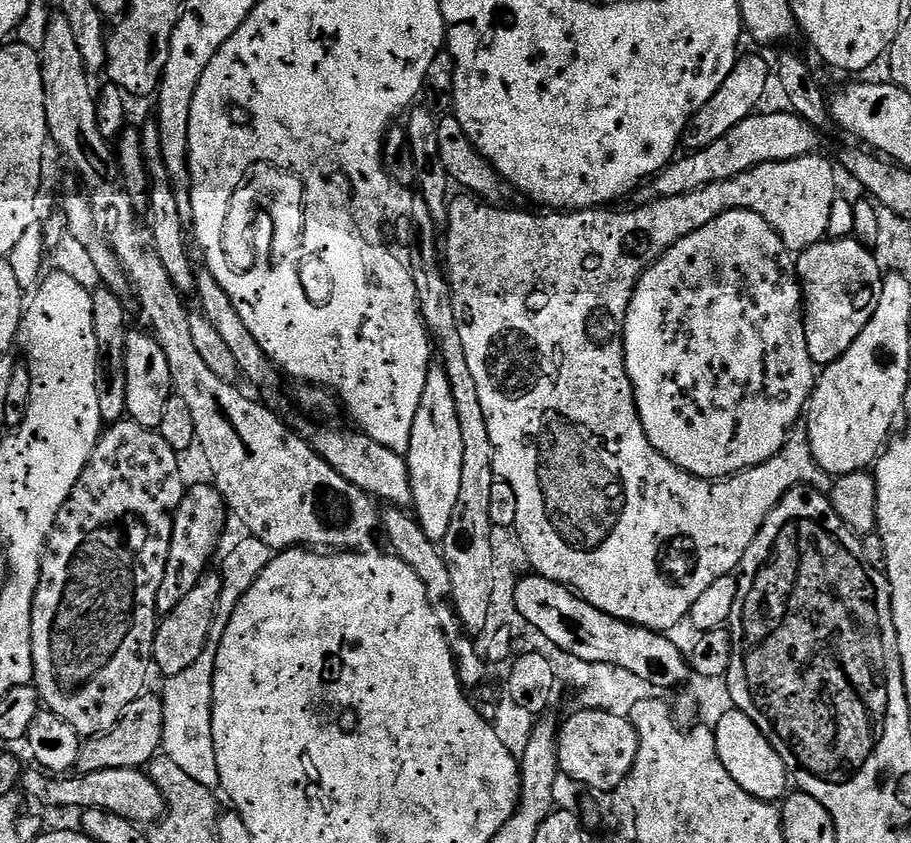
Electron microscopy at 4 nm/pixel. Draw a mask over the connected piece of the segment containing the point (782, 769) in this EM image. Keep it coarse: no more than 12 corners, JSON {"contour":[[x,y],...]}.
{"contour":[[749,716],[717,724],[719,760],[764,803],[790,790],[787,761]]}

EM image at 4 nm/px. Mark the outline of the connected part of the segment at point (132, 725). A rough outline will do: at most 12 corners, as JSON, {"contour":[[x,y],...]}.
{"contour":[[145,694],[103,736],[77,773],[143,769],[164,742],[164,702]]}

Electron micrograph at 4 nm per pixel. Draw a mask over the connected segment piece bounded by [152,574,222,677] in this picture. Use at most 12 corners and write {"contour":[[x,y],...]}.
{"contour":[[205,575],[159,621],[152,647],[165,677],[209,651],[219,575]]}

